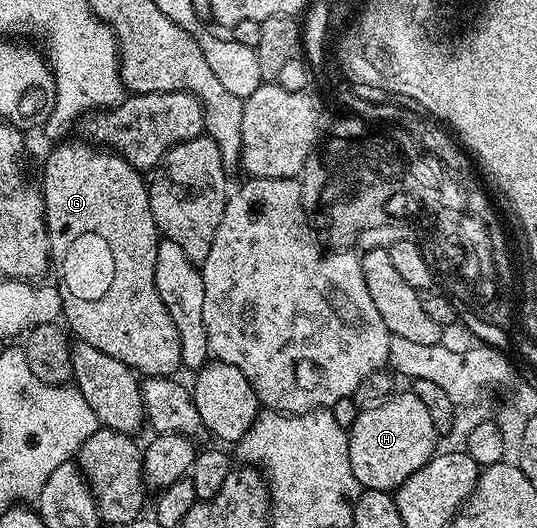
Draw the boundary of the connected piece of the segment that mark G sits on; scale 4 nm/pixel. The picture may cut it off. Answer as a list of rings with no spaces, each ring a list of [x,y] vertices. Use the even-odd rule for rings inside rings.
[[[69,141],[66,145],[57,145],[49,153],[45,161],[45,170],[41,173],[39,190],[45,204],[45,227],[48,233],[49,252],[54,258],[61,257],[61,266],[57,269],[55,284],[62,297],[62,314],[64,324],[68,332],[78,341],[86,341],[93,347],[97,347],[106,355],[121,360],[130,369],[138,374],[148,377],[170,377],[182,368],[181,344],[179,343],[179,331],[175,331],[175,323],[171,323],[171,315],[167,307],[163,307],[163,299],[159,299],[159,291],[155,287],[155,259],[157,258],[157,243],[159,230],[155,219],[151,215],[149,206],[149,186],[143,173],[126,162],[118,153],[106,151],[93,143],[81,141]]]

